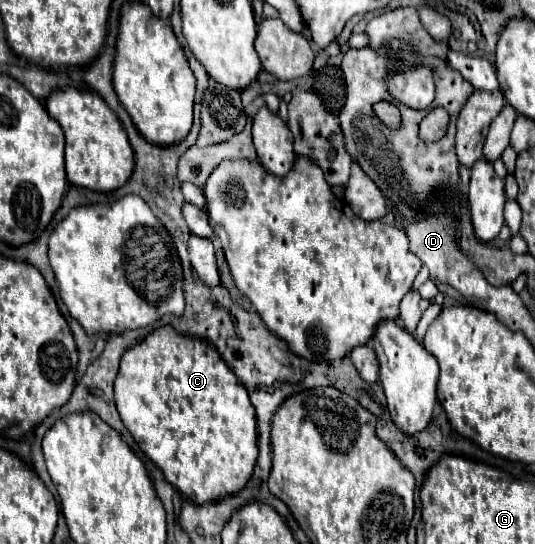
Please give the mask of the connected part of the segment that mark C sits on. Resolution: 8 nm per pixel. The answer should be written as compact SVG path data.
M160 326L124 352L114 382L114 396L120 418L138 446L162 470L164 480L190 502L218 502L246 486L258 458L256 412L244 384L232 374L214 346L200 338L180 336L172 326Z

